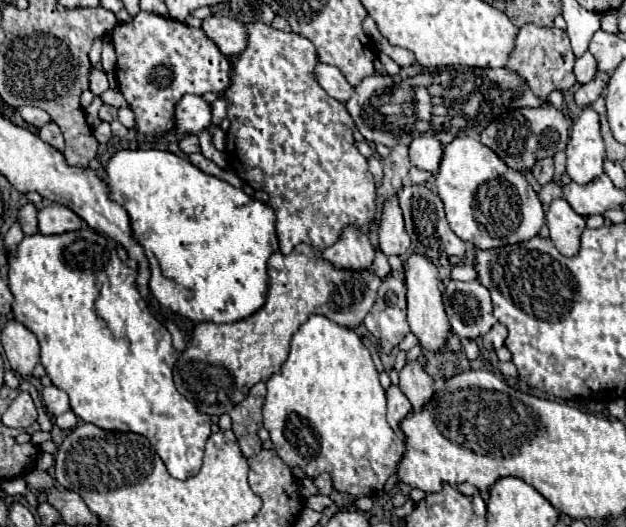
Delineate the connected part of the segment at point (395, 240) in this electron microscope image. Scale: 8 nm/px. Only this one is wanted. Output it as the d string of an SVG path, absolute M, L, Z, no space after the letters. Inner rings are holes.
M395 194L383 202L379 222L379 246L383 254L407 254L411 248L411 238L405 230L403 214Z

